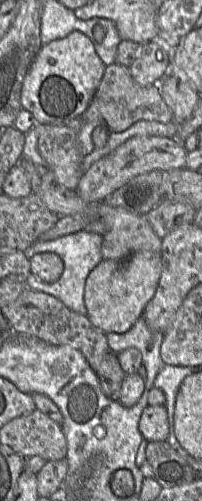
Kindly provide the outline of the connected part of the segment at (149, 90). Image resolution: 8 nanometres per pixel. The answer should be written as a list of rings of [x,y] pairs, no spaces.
[[[118,63],[107,65],[94,95],[79,116],[83,122],[100,122],[109,132],[122,132],[139,120],[168,123],[173,116],[164,102],[159,84],[140,85],[132,78],[128,67]]]

